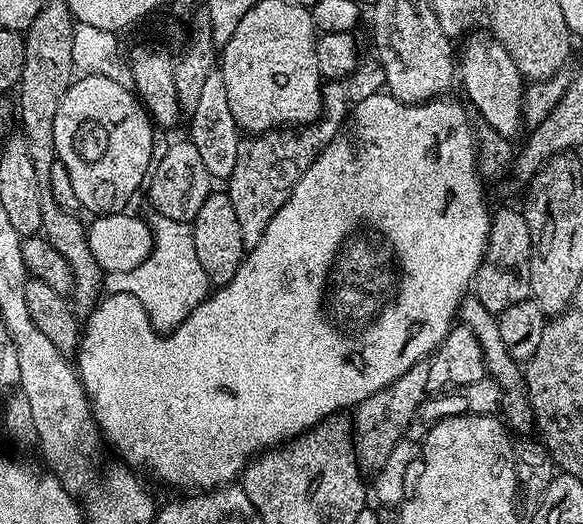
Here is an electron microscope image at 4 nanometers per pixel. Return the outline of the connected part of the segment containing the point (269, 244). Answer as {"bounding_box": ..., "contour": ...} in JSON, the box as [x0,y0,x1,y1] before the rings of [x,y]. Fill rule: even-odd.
{"bounding_box":[73,94,492,490],"contour":[[[380,94],[354,105],[345,127],[331,139],[313,166],[305,170],[285,206],[281,206],[281,210],[273,214],[273,222],[265,226],[261,242],[257,242],[257,246],[244,255],[237,274],[233,274],[227,284],[218,285],[170,332],[164,334],[154,328],[141,302],[137,302],[137,298],[128,292],[112,291],[112,296],[104,295],[90,309],[88,316],[91,317],[82,325],[79,347],[73,360],[102,439],[115,447],[124,465],[148,464],[157,479],[175,488],[187,488],[183,490],[222,488],[230,485],[234,481],[231,479],[234,476],[236,479],[260,452],[295,439],[314,428],[320,420],[342,413],[342,408],[354,409],[365,398],[377,394],[377,390],[401,378],[405,370],[424,363],[430,357],[456,323],[459,305],[472,287],[487,249],[492,217],[483,201],[485,184],[476,164],[475,134],[472,121],[467,121],[468,109],[463,109],[455,100],[447,99],[403,104],[390,94]]]}

